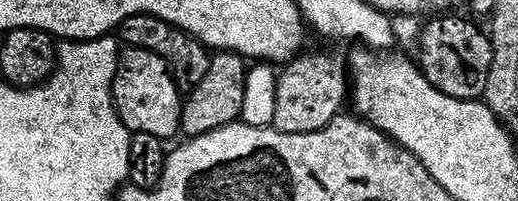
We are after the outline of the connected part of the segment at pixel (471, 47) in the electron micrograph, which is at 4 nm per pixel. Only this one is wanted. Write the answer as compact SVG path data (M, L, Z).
M445 16L442 20L433 20L425 28L425 33L421 36L421 60L419 67L431 86L443 94L447 94L456 100L476 100L480 101L487 90L487 74L491 74L491 58L493 57L492 39L480 28L472 19L460 20L457 16Z

